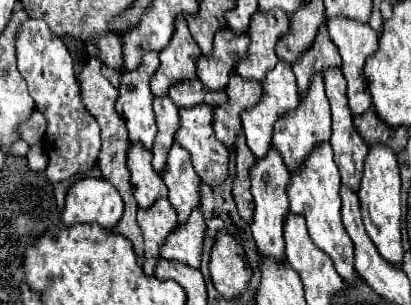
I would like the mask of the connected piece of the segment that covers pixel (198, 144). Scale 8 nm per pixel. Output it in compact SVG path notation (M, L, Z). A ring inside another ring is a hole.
M203 104L191 110L179 110L179 116L181 116L181 126L177 130L175 140L181 146L185 146L185 150L189 152L197 176L211 188L221 186L227 180L227 172L229 172L229 150L213 134L213 108Z

